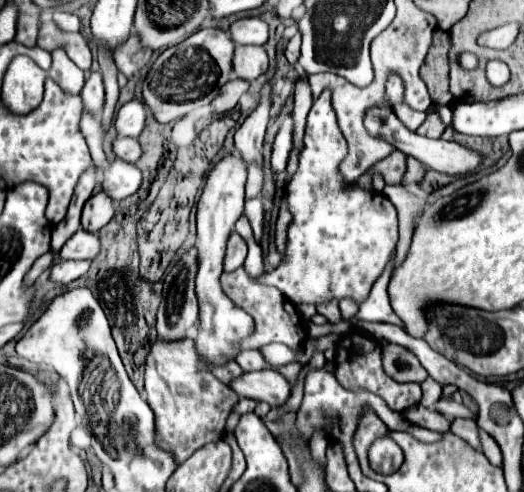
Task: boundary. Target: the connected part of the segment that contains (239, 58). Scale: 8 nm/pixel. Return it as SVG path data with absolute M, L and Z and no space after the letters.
M237 45L233 55L233 71L239 79L253 81L259 75L263 75L269 67L269 59L263 47L251 47L251 45Z

